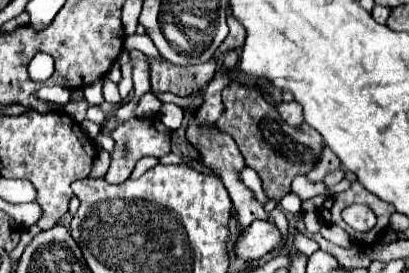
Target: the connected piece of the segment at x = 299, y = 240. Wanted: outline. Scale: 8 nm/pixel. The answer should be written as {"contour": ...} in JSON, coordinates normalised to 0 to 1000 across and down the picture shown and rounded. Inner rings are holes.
{"contour":[[[724,850],[719,861],[719,901],[724,916],[736,927],[746,927],[751,941],[756,941],[756,934],[765,934],[765,927],[780,912],[780,897],[775,897],[765,875],[756,875],[756,868],[748,868],[731,850]]]}

